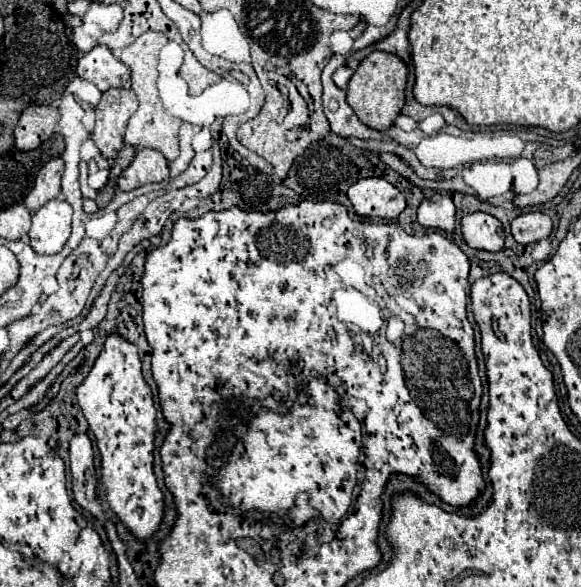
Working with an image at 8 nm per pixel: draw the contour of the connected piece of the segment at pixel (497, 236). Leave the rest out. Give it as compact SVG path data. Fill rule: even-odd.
M468 213L462 217L462 235L474 249L500 251L504 249L502 223L488 213Z

